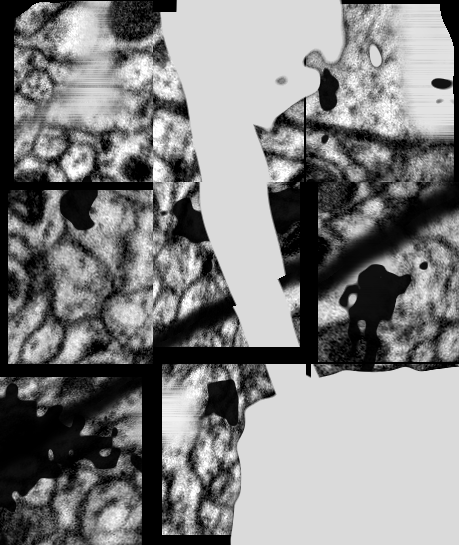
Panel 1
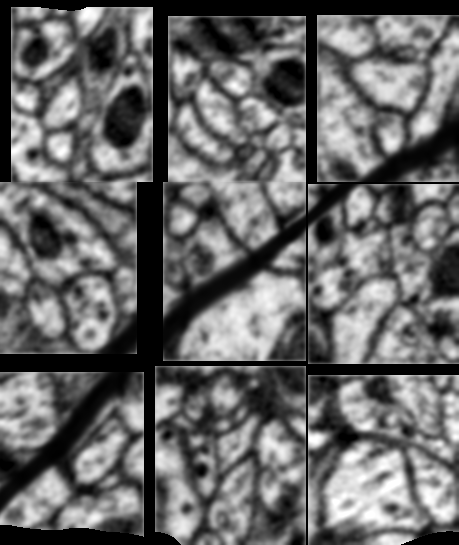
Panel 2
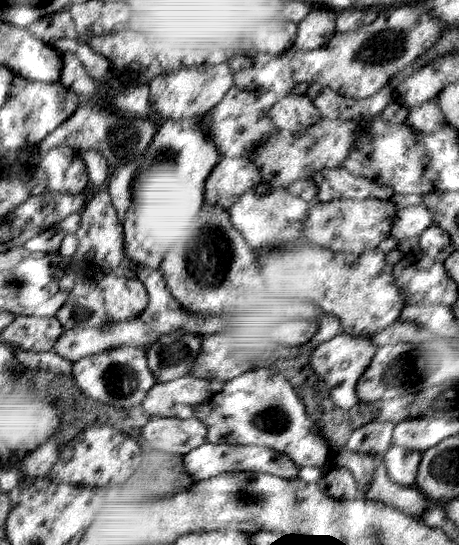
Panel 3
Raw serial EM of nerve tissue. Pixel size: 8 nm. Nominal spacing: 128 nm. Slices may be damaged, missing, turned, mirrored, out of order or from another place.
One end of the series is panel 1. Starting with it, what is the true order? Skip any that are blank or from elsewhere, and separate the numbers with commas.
1, 2, 3

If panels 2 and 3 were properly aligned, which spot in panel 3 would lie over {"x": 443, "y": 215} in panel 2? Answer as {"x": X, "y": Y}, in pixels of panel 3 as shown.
{"x": 288, "y": 28}

